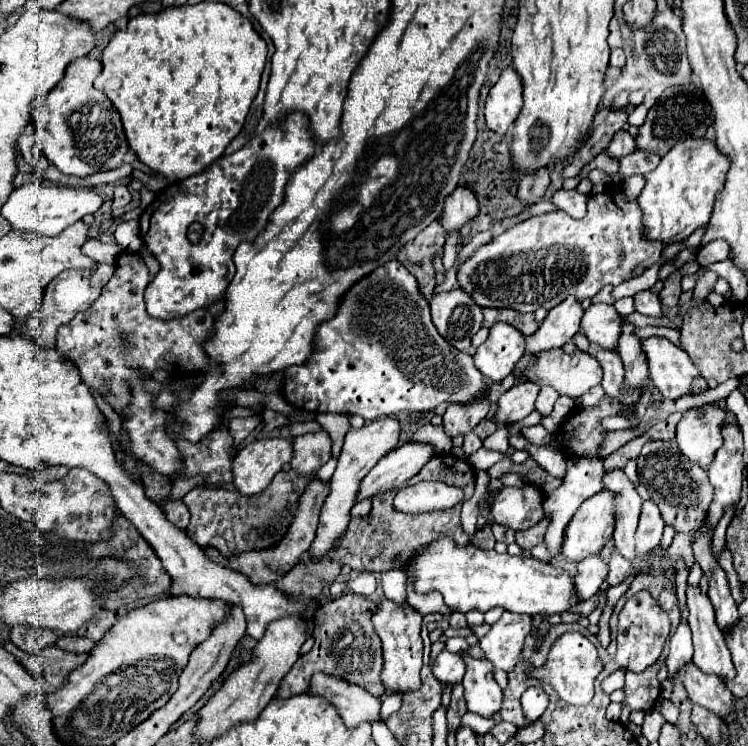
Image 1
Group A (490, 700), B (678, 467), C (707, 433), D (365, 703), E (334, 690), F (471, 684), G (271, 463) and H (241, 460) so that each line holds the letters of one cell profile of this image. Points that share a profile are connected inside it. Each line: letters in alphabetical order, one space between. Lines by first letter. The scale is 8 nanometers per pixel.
A F
B
C
D E
G H

